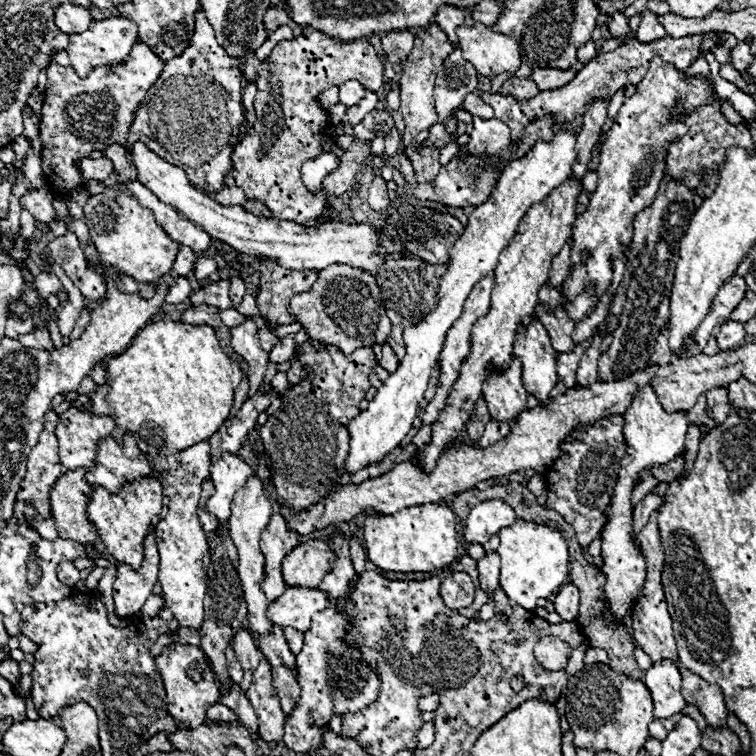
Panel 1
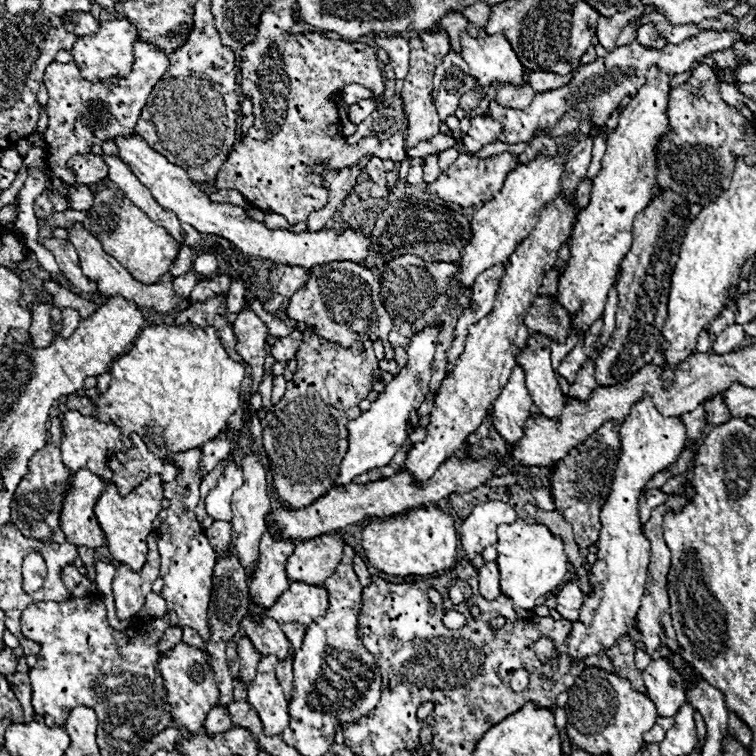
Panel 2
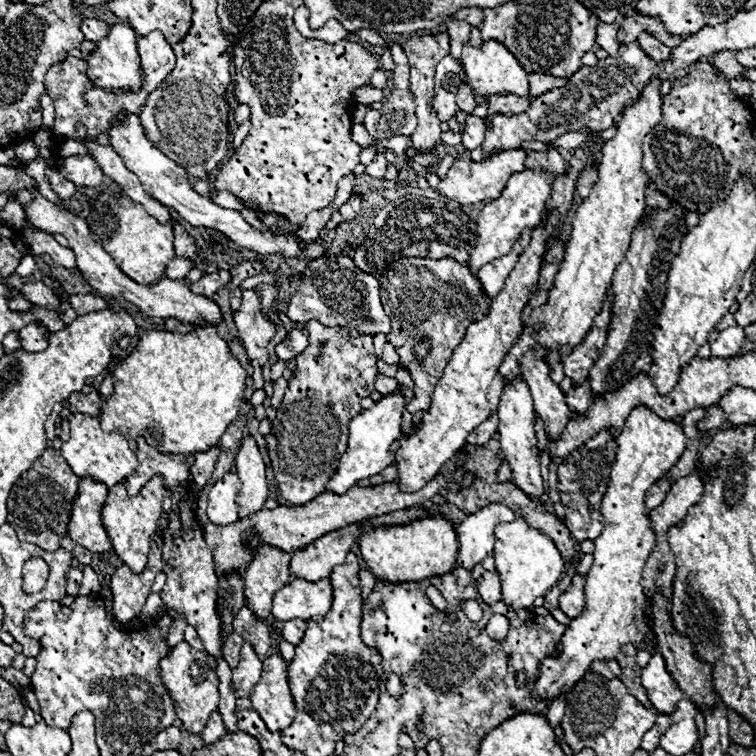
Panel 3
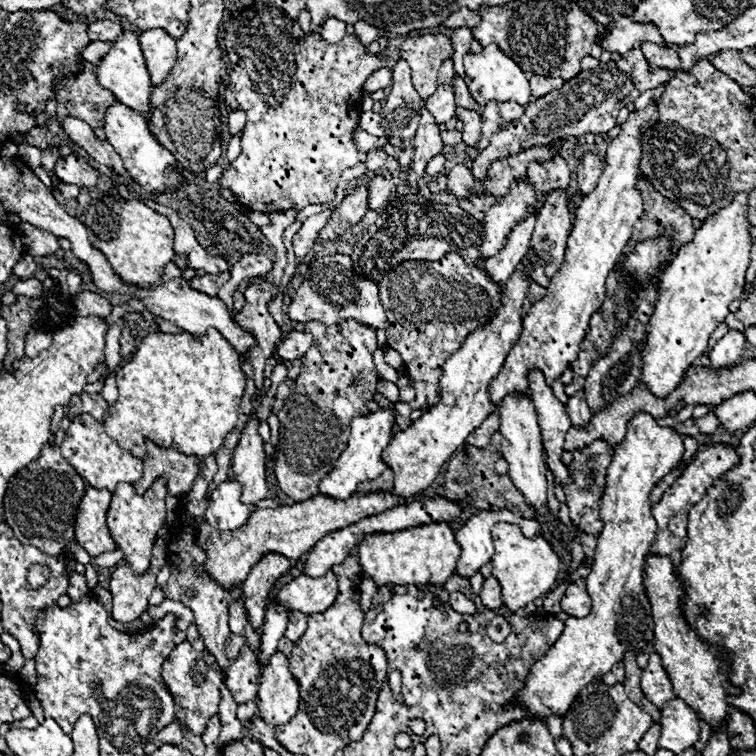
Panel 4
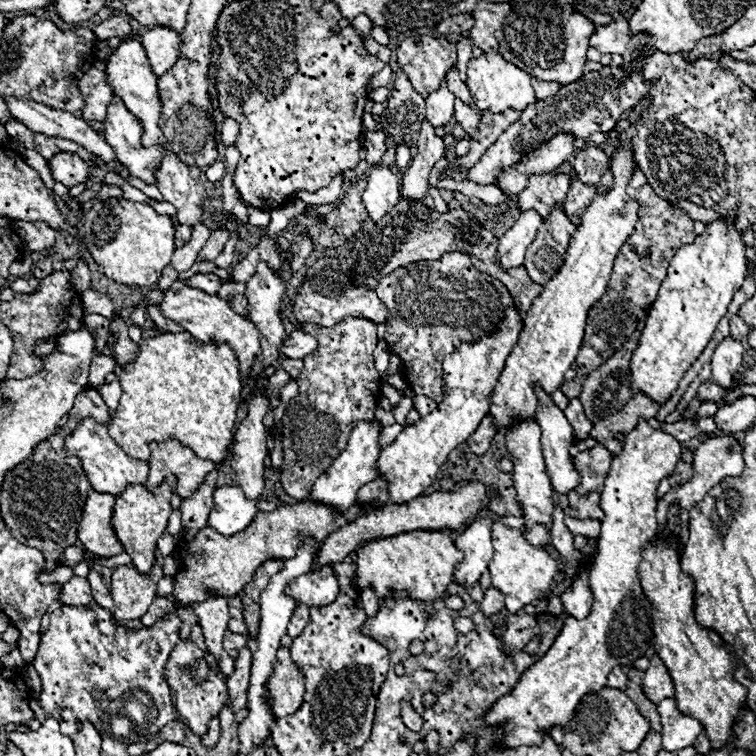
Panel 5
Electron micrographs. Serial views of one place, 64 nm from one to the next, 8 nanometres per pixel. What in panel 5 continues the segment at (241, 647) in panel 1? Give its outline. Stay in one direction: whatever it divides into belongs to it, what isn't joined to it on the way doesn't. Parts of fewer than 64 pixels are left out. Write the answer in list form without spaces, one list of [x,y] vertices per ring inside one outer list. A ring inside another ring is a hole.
[[[244,648],[244,650],[240,650],[240,654],[236,658],[236,668],[234,668],[232,676],[226,678],[228,700],[232,704],[234,714],[246,706],[246,694],[248,694],[248,686],[250,686],[250,666],[252,666],[252,652],[248,648]]]

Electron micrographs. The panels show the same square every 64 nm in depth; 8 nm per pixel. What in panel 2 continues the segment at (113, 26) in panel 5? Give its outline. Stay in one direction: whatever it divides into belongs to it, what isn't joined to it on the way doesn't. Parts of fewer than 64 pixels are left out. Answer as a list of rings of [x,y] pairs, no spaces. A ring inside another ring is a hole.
[[[88,12],[74,14],[74,18],[70,22],[66,22],[66,26],[68,26],[68,30],[76,32],[78,36],[90,36],[90,34],[96,34],[100,30],[100,22]]]

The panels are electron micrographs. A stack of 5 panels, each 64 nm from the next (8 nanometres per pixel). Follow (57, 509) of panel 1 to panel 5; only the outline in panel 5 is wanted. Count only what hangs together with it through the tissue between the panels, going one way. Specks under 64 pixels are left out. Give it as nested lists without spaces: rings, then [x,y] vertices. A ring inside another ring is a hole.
[[[92,490],[92,494],[88,496],[88,502],[78,526],[78,538],[84,544],[86,552],[102,558],[112,558],[124,552],[124,546],[120,544],[112,528],[114,502],[116,498],[112,494],[96,494]]]

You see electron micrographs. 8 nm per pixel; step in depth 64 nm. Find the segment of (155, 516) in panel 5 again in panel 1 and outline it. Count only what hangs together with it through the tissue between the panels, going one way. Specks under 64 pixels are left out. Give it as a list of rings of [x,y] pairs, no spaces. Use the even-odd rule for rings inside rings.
[[[142,478],[140,482],[130,482],[122,488],[120,494],[112,494],[106,488],[98,486],[92,492],[88,504],[88,516],[94,522],[98,536],[106,550],[124,564],[138,568],[144,562],[144,538],[150,530],[150,522],[162,510],[162,486],[156,478]]]

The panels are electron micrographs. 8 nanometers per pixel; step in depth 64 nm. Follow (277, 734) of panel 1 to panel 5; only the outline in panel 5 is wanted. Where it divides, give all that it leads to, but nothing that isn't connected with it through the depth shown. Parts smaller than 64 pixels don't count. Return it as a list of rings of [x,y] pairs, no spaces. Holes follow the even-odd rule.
[[[280,648],[278,650],[278,666],[268,680],[268,694],[274,704],[276,718],[292,716],[304,702],[304,674],[302,670],[292,662],[290,650]]]

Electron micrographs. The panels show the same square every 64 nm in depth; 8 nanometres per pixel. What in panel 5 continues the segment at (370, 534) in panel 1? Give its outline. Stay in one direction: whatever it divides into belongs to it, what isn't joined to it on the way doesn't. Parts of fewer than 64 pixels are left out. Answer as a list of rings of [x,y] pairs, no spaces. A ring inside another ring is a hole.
[[[414,530],[406,534],[398,534],[392,538],[378,538],[362,546],[356,554],[358,574],[354,584],[362,592],[364,588],[372,588],[378,598],[388,598],[396,592],[408,592],[410,598],[416,600],[440,600],[444,598],[456,564],[462,560],[462,552],[454,546],[454,540],[446,530]]]

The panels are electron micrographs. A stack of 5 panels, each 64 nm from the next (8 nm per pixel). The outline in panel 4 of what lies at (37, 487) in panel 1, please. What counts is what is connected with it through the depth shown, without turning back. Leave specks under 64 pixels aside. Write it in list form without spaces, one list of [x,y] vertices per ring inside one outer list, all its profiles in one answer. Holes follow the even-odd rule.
[[[46,444],[40,458],[10,478],[4,498],[4,522],[14,530],[14,536],[20,542],[38,546],[44,554],[58,556],[62,554],[64,546],[74,540],[76,514],[84,492],[86,480],[78,476],[74,466],[70,466],[70,462],[60,454],[56,444]]]

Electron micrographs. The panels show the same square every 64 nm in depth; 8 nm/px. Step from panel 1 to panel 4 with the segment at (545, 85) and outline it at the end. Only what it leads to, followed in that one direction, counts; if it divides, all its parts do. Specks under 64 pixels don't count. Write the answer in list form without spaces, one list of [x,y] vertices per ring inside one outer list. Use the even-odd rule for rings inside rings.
[[[530,76],[530,90],[534,98],[542,98],[550,94],[552,90],[558,90],[564,84],[562,78],[542,78],[542,76]]]

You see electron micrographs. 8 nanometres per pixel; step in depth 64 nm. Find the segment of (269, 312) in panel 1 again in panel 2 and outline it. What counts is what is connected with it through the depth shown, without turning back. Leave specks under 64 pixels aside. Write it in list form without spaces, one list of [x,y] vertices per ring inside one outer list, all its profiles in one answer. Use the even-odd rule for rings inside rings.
[[[274,266],[270,272],[270,284],[272,284],[272,296],[264,304],[264,308],[270,314],[280,314],[280,306],[288,304],[288,298],[300,290],[308,280],[308,270],[302,270],[300,266]]]

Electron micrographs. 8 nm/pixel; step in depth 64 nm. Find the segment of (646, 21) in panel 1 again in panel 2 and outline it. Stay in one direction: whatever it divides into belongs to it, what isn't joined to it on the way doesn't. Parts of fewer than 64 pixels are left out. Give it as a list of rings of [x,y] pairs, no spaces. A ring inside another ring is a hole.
[[[646,24],[638,30],[636,42],[646,48],[656,48],[656,50],[662,50],[662,46],[666,46],[666,40],[658,34],[658,30],[652,24]]]

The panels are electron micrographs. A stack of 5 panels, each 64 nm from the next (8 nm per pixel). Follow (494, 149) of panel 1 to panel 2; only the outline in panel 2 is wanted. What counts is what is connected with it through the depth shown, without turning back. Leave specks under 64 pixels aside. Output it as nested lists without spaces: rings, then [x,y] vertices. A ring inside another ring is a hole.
[[[474,116],[470,118],[470,130],[462,136],[462,144],[468,152],[478,152],[488,142],[494,142],[494,136],[502,132],[502,124],[492,120],[490,116]]]

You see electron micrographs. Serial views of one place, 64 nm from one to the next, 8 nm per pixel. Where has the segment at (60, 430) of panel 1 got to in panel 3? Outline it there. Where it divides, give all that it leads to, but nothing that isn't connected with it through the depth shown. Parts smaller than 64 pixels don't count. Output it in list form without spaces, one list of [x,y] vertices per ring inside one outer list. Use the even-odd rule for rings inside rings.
[[[70,414],[70,440],[66,440],[60,448],[66,464],[78,474],[80,478],[94,478],[96,482],[112,488],[118,482],[124,482],[126,478],[136,474],[138,468],[138,458],[136,454],[128,448],[128,442],[120,434],[108,434],[100,428],[98,418],[92,418],[88,414]]]

